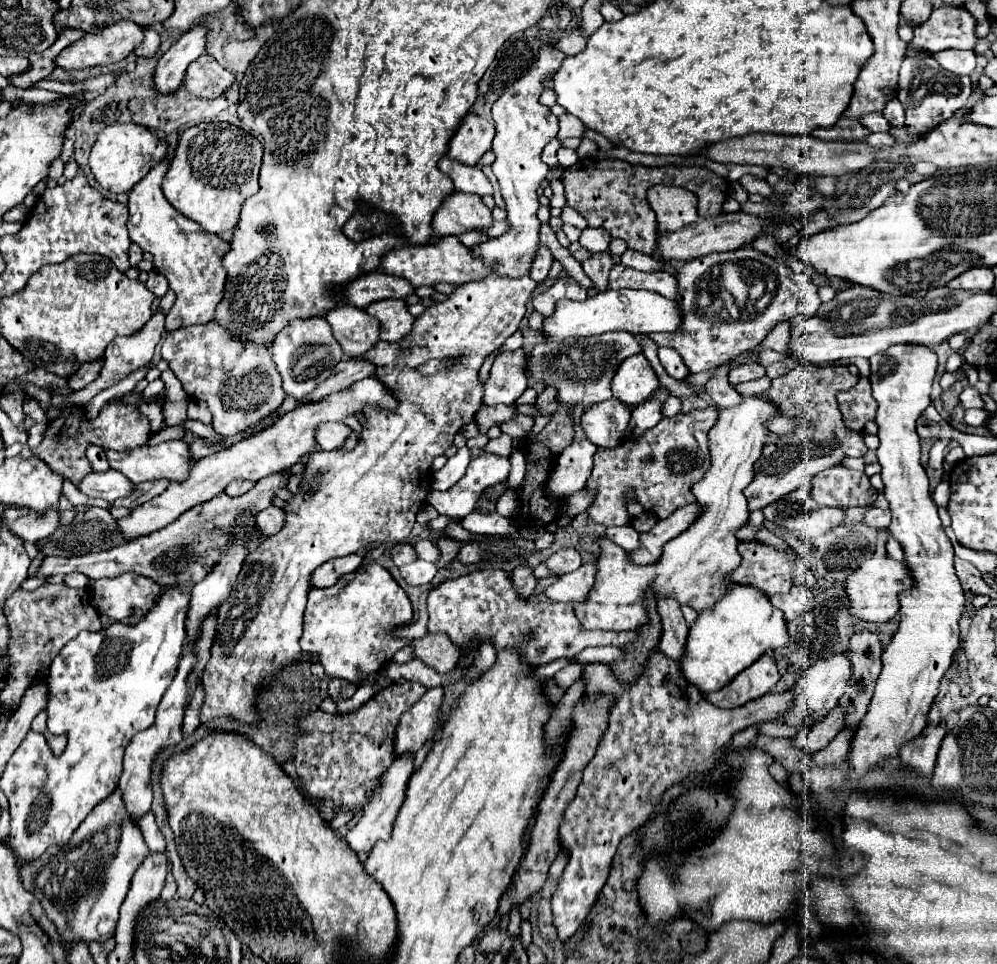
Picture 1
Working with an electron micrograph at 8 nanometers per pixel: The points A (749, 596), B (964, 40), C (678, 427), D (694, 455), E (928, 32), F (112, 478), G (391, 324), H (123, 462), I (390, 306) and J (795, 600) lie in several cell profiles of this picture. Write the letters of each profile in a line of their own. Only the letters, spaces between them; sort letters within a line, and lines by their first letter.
A
B E
C D
F
G I
H
J

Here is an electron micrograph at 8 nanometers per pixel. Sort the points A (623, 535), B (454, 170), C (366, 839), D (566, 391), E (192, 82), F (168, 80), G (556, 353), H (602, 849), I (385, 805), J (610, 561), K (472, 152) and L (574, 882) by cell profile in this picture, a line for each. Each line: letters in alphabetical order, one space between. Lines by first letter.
A
B
C I
D G
E
F
H L
J
K

